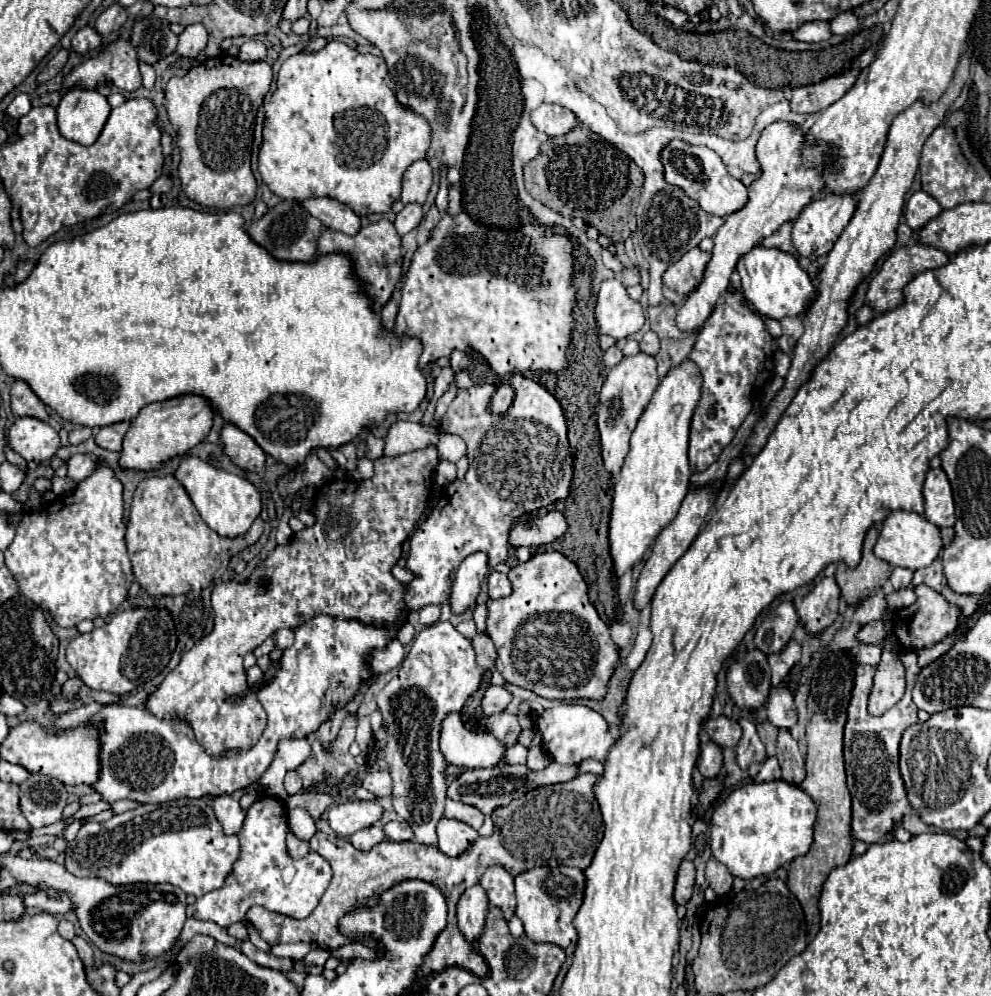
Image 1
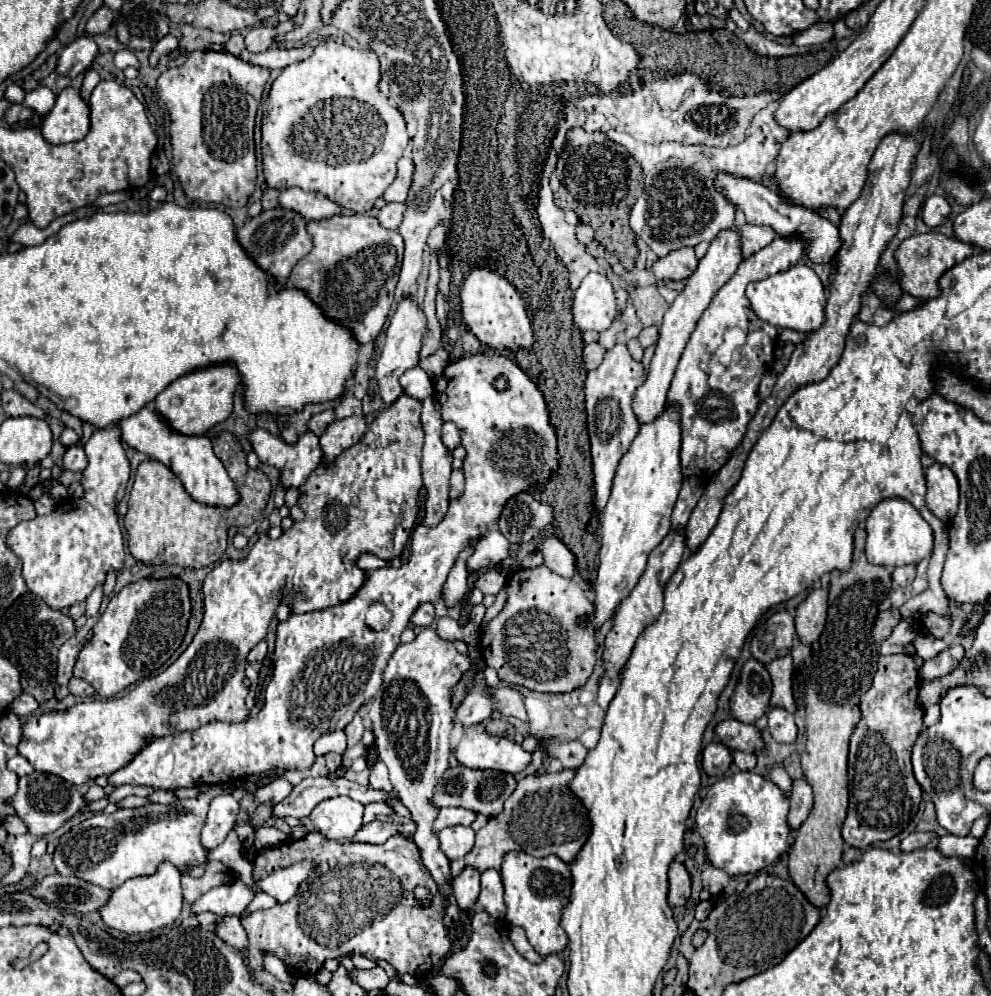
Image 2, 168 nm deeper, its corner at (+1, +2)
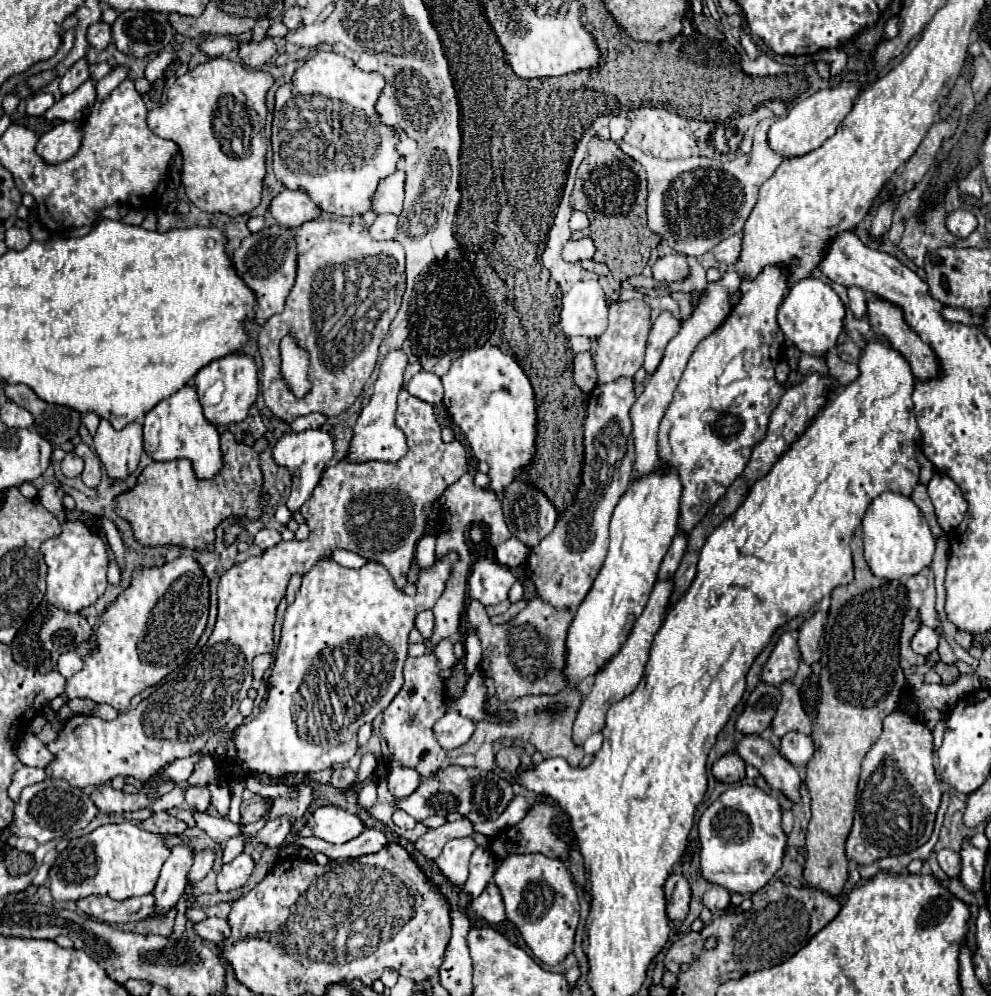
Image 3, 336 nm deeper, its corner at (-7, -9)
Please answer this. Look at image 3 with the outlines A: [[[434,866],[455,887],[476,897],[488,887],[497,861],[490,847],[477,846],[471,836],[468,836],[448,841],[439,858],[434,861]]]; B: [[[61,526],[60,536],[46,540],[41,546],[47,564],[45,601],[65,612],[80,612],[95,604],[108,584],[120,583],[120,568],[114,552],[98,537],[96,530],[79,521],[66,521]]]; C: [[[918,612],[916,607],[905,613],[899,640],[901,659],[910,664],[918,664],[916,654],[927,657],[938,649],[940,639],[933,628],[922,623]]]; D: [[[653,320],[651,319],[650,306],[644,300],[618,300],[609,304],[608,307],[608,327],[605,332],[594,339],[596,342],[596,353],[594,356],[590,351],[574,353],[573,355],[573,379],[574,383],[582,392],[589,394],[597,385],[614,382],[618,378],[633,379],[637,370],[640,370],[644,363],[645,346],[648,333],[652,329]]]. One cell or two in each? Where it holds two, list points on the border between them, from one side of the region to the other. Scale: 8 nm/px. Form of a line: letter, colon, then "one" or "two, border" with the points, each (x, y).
A: two, border (476, 845), (468, 860), (468, 874), (463, 888)
B: two, border (109, 547), (106, 550), (108, 562), (106, 581), (108, 583)
C: two, border (922, 623), (910, 640), (910, 647), (916, 653)
D: two, border (593, 356), (595, 370), (597, 384)

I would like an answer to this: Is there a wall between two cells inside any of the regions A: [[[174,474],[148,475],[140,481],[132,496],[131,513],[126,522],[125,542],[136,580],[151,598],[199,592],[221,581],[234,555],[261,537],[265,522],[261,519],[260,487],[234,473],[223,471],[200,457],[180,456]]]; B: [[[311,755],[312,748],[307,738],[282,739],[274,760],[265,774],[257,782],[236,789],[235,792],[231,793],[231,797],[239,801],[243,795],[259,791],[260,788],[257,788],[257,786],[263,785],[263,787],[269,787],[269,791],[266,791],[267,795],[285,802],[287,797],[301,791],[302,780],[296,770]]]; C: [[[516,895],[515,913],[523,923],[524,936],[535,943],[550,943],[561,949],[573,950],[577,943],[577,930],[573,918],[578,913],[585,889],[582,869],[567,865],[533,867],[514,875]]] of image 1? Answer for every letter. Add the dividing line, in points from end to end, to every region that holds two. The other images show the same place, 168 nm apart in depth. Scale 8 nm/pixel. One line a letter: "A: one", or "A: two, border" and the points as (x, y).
A: two, border (174, 474), (174, 478), (184, 488), (200, 517), (223, 536), (242, 535), (259, 516)
B: two, border (295, 770), (290, 770), (283, 777), (283, 788), (290, 795)
C: one

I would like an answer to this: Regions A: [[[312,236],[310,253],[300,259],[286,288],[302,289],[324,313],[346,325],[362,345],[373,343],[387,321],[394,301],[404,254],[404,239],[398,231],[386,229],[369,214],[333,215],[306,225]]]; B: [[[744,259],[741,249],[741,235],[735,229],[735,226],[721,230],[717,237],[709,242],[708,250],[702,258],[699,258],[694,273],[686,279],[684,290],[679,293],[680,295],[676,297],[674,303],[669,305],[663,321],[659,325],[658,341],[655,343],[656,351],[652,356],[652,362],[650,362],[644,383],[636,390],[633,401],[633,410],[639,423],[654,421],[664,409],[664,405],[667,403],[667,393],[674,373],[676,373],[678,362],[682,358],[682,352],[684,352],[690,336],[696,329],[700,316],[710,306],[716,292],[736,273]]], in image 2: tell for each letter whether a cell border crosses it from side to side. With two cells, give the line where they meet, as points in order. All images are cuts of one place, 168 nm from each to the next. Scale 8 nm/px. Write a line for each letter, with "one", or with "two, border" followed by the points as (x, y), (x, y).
A: one
B: one

